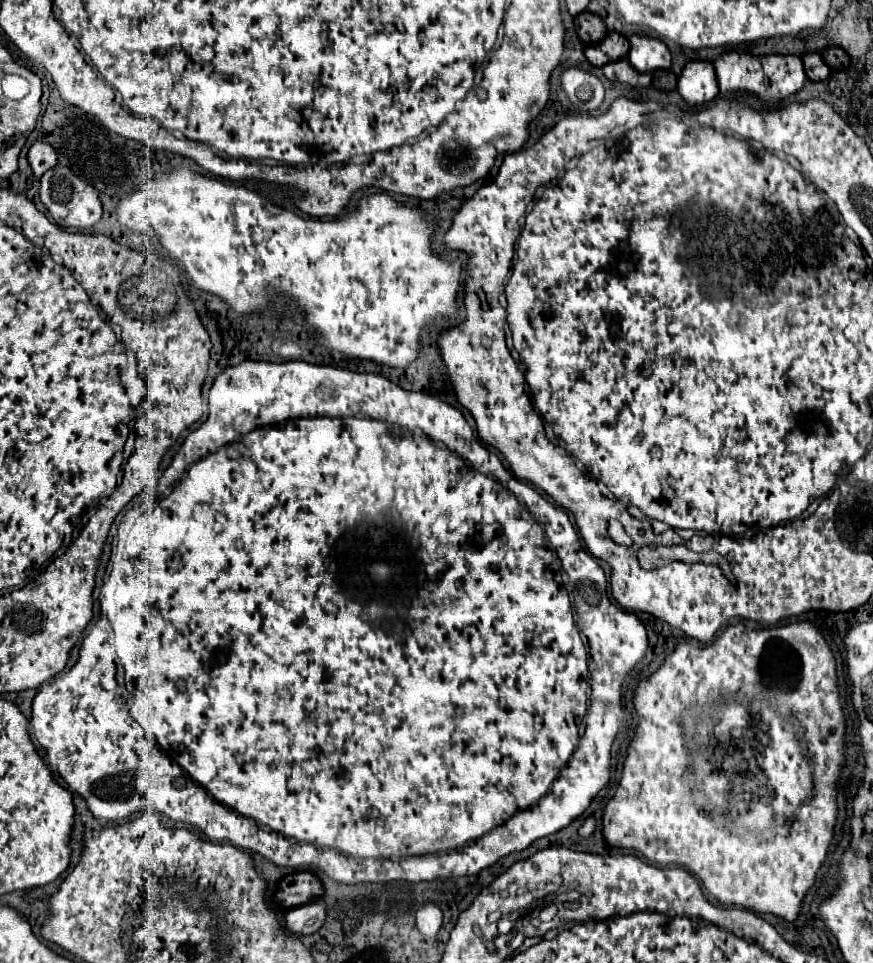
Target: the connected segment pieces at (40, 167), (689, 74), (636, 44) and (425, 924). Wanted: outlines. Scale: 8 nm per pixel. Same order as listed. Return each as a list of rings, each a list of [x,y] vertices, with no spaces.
[[[38,140],[28,150],[28,162],[30,162],[32,170],[34,170],[34,176],[40,178],[42,172],[46,172],[46,170],[50,170],[50,168],[56,166],[58,154],[56,154],[56,150],[50,144]]]
[[[706,60],[688,62],[678,80],[678,92],[688,104],[704,104],[718,96],[714,66]]]
[[[634,34],[634,36],[630,36],[628,60],[638,72],[670,68],[670,50],[658,38]]]
[[[426,904],[416,914],[416,926],[424,936],[436,936],[442,928],[442,910],[434,904]]]

